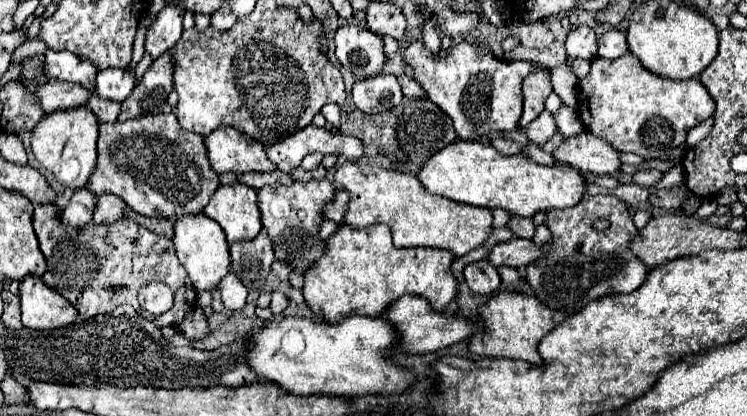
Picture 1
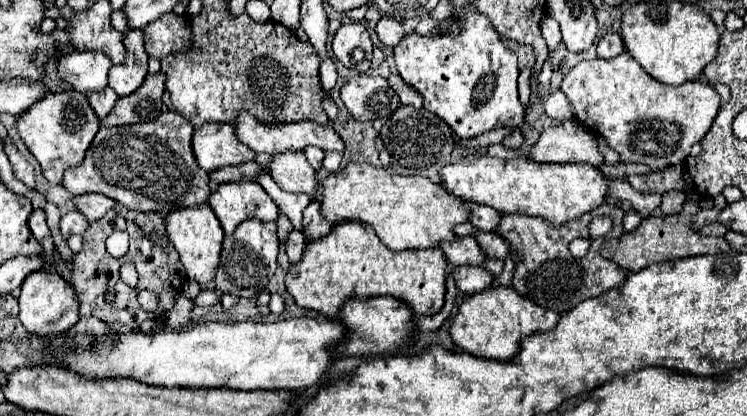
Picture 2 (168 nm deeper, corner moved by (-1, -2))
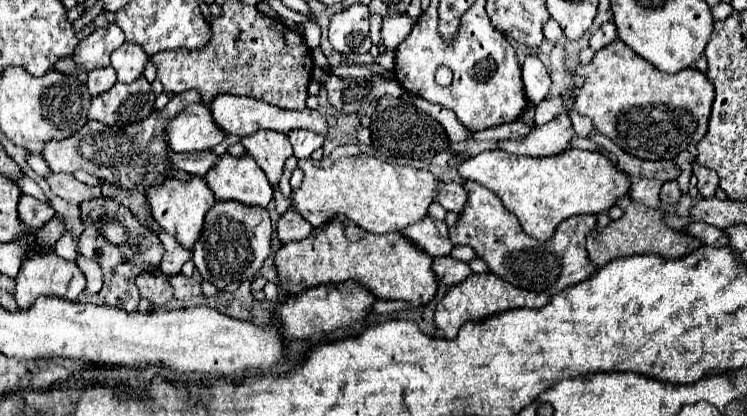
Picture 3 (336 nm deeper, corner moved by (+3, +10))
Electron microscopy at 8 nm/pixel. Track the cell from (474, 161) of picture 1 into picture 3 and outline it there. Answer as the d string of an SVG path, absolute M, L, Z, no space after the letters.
M498 148L484 150L464 160L458 166L458 174L464 180L474 180L492 190L502 204L518 216L522 228L538 240L550 240L558 224L570 216L608 210L628 188L628 176L618 172L604 154L578 148L568 148L548 158L516 156Z

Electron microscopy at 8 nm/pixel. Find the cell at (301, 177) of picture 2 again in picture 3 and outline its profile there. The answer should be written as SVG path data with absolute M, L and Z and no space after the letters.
M262 130L254 132L254 136L242 138L246 152L258 162L258 166L266 172L266 178L272 186L276 186L282 178L284 164L290 156L294 156L294 148L286 134Z

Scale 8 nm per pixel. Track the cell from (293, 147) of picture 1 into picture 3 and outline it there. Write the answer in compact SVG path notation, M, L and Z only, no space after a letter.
M234 94L216 96L210 104L210 112L222 130L226 130L228 134L236 134L236 136L250 136L258 130L274 130L274 132L288 134L288 132L300 130L300 128L312 130L312 132L322 134L322 136L328 134L328 124L318 110L310 110L310 108L300 110L300 112L298 110L284 110L284 108L266 104L266 102L252 98L252 96L234 96Z

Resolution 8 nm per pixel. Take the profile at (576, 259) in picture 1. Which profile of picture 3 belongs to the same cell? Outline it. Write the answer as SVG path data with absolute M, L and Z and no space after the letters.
M464 182L464 188L470 200L466 210L460 214L458 224L450 228L450 240L454 244L472 246L478 258L482 258L494 274L502 276L502 280L524 290L556 296L564 288L588 280L598 270L586 252L586 234L596 228L594 214L582 214L564 220L550 240L540 242L522 230L518 218L504 208L502 200L494 192L478 182Z

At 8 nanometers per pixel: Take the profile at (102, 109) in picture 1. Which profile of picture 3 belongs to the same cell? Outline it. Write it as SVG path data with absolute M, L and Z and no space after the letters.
M112 66L88 72L88 92L92 96L108 92L108 88L114 86L114 82L116 82L116 72L114 72Z

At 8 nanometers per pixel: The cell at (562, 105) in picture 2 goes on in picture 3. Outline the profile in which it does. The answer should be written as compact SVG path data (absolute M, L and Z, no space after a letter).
M526 56L522 64L522 82L524 82L524 92L526 98L532 100L534 104L542 102L548 96L550 90L550 74L546 72L544 64L536 56Z

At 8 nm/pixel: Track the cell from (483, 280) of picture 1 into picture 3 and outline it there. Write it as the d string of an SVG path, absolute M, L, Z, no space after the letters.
M442 256L442 258L436 258L432 262L432 270L434 274L438 276L438 280L442 280L446 286L454 286L454 284L460 284L464 282L472 270L466 262L462 260L456 260L452 256Z

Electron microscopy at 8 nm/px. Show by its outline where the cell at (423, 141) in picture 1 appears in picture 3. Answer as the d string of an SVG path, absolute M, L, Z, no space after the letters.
M384 96L378 100L376 112L372 116L372 146L382 154L390 158L416 158L416 160L430 160L436 154L450 148L448 136L438 120L428 116L426 112L418 110L412 104L406 104L402 98Z

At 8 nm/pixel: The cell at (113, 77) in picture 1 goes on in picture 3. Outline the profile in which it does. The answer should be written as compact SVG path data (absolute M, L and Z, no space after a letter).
M124 42L120 48L112 52L112 68L118 74L118 82L134 82L144 72L146 62L146 52L140 44L134 42Z

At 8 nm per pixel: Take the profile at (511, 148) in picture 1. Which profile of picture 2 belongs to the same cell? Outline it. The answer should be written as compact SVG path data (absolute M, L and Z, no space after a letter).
M516 128L510 136L506 136L504 140L502 140L502 144L504 144L504 148L508 148L508 150L518 150L520 148L520 144L524 142L524 138L522 138L522 132Z

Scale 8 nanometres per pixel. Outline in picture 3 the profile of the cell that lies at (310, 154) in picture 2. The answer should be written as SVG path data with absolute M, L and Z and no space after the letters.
M298 130L298 132L288 132L290 136L290 142L294 146L294 156L298 160L306 160L312 156L312 152L316 148L322 146L324 142L324 136L318 136L316 132L310 132L310 130Z

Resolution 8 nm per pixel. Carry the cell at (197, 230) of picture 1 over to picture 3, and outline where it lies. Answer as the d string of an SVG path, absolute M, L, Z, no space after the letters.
M194 176L190 182L166 180L166 184L162 184L158 188L150 188L146 196L148 196L150 208L152 208L152 216L162 226L162 230L170 232L182 248L192 250L194 242L198 240L198 234L202 234L202 230L204 230L204 218L206 218L210 206L214 206L214 202L216 202L214 192L208 188L206 180L198 178L198 176Z

